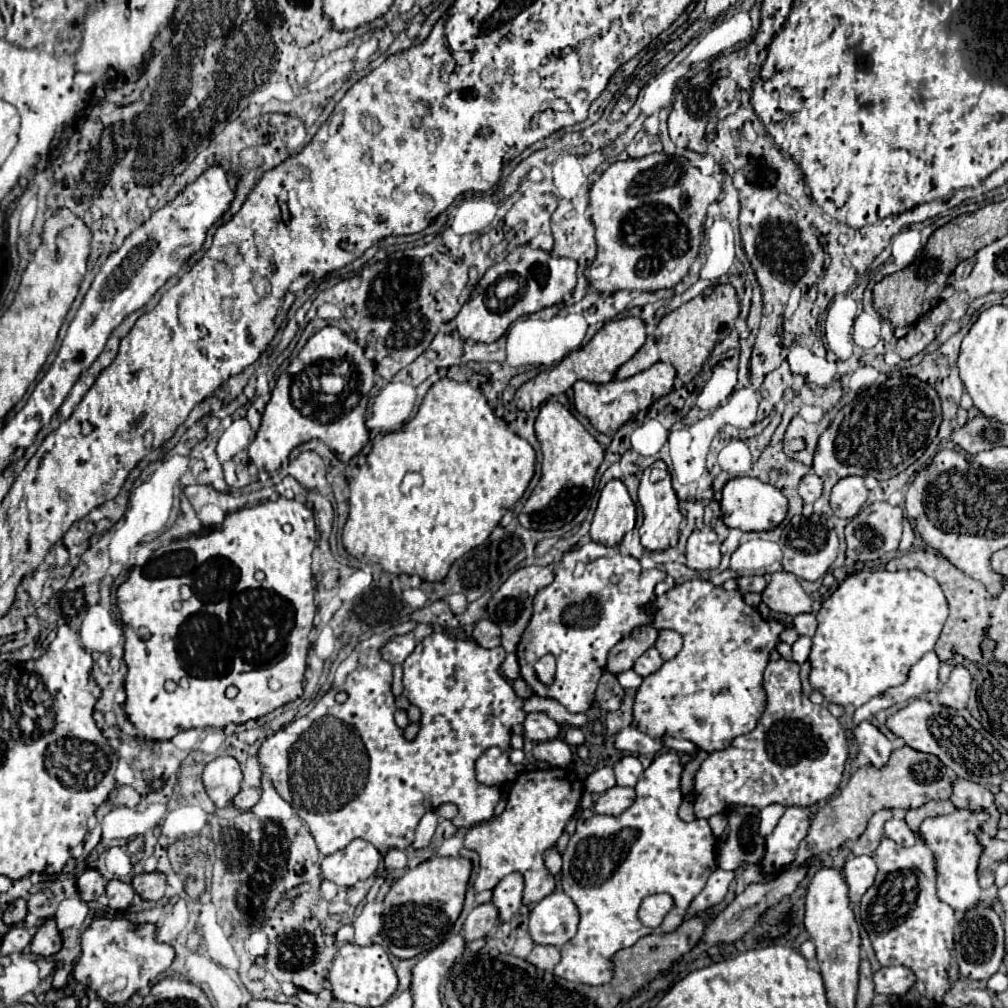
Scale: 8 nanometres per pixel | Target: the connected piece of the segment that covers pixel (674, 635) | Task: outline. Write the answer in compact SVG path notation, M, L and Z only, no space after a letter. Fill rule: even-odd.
M663 629L661 633L659 633L659 639L657 639L657 643L655 643L655 649L661 653L661 657L667 661L667 659L673 659L679 651L681 651L681 647L683 647L683 639L681 639L681 635L677 633L677 631L667 631L667 629Z

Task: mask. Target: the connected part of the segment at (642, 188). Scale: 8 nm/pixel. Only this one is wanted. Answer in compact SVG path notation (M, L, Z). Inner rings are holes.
M651 153L643 159L617 161L605 169L599 181L591 187L591 221L595 225L597 259L591 265L591 285L601 293L627 291L657 291L675 287L691 269L697 257L707 207L721 195L721 183L713 175L703 175L691 167L687 159L667 157L665 153ZM609 267L609 275L601 277L595 271Z

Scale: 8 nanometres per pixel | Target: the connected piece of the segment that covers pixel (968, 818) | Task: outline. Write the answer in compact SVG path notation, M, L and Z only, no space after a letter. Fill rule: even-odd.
M957 809L951 815L931 817L921 823L923 841L935 853L935 861L937 861L937 897L959 913L965 913L969 907L981 901L981 887L977 883L975 871L983 847L977 845L975 835L983 821L987 821L987 815L981 809L979 811Z

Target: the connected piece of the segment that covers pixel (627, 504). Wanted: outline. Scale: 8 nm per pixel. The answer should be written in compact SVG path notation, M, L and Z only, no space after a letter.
M611 479L599 497L599 505L591 523L591 539L615 547L627 531L636 525L637 507L619 479Z

